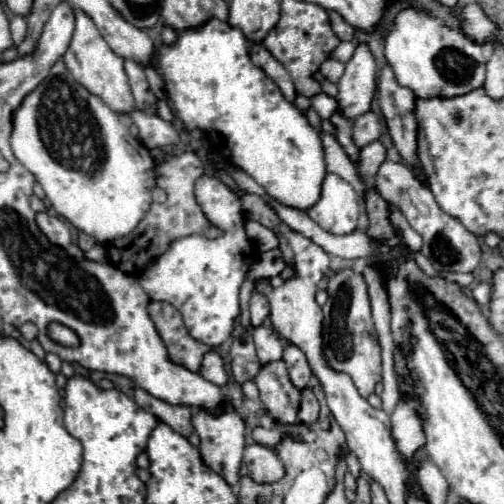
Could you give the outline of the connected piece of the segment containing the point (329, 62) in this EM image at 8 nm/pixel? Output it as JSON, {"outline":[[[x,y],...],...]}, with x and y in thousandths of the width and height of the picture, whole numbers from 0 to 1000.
{"outline":[[[647,117],[639,129],[635,129],[635,145],[647,153],[647,157],[655,157],[655,161],[671,161],[675,153],[679,153],[679,145],[683,145],[683,125],[675,125],[675,121],[667,121],[667,117]]]}

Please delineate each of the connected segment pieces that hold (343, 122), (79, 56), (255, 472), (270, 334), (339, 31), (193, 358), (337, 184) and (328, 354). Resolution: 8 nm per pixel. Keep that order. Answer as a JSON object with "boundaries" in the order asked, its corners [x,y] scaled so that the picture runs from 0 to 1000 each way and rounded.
{"boundaries":[[[[667,220],[659,232],[655,232],[655,244],[667,252],[667,276],[671,284],[679,288],[679,296],[687,300],[687,308],[710,323],[714,319],[714,292],[702,284],[698,276],[698,240],[690,232],[679,232],[675,220]]],[[[147,18],[147,34],[151,34],[147,73],[139,81],[135,101],[123,109],[123,121],[135,145],[147,153],[147,161],[179,177],[179,185],[202,192],[202,200],[210,200],[210,208],[218,208],[218,216],[226,216],[230,224],[242,224],[242,228],[258,224],[266,216],[266,196],[258,185],[254,153],[246,145],[246,117],[234,113],[218,97],[218,89],[210,89],[206,73],[194,65],[187,42],[171,34],[171,26],[163,26],[159,18]]],[[[492,883],[484,891],[484,919],[508,958],[544,958],[563,946],[563,923],[540,887]]],[[[516,645],[504,653],[500,665],[504,665],[504,681],[508,681],[516,720],[536,720],[536,716],[548,716],[560,708],[563,677],[560,677],[560,669],[552,669],[552,661],[544,661],[540,649]]],[[[655,22],[651,30],[655,30],[659,58],[663,58],[663,65],[675,73],[675,81],[694,81],[698,69],[702,69],[702,54],[698,54],[694,46],[687,46],[687,42],[679,38],[679,30],[667,26],[667,22]]],[[[302,597],[294,609],[294,621],[298,621],[321,677],[333,688],[337,712],[353,724],[373,728],[377,736],[393,736],[401,708],[417,688],[401,685],[397,677],[385,677],[385,669],[377,669],[353,613],[345,613],[345,605],[325,601],[325,597]]],[[[651,343],[639,359],[639,387],[631,403],[607,415],[607,427],[659,466],[690,466],[706,454],[714,427],[710,387],[694,363]]],[[[698,538],[667,542],[651,562],[651,597],[639,609],[643,617],[643,645],[639,645],[639,673],[643,673],[643,708],[663,736],[690,740],[710,768],[718,788],[730,788],[742,776],[742,764],[758,756],[758,716],[754,716],[754,685],[746,673],[738,625],[734,625],[734,597],[726,581],[726,562],[718,546]]]]}

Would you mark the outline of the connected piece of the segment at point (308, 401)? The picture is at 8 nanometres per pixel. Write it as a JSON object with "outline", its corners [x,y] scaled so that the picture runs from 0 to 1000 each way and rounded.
{"outline":[[[599,772],[595,776],[595,815],[591,815],[591,831],[607,843],[623,839],[631,827],[631,796],[627,784],[619,780],[619,772]]]}

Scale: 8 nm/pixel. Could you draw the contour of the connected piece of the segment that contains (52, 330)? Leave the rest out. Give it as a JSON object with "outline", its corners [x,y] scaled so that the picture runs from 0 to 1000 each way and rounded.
{"outline":[[[103,641],[103,645],[95,649],[95,665],[99,665],[107,677],[123,681],[123,685],[151,685],[151,681],[155,681],[151,661],[147,661],[143,653],[127,649],[127,645],[115,645],[115,641]]]}

